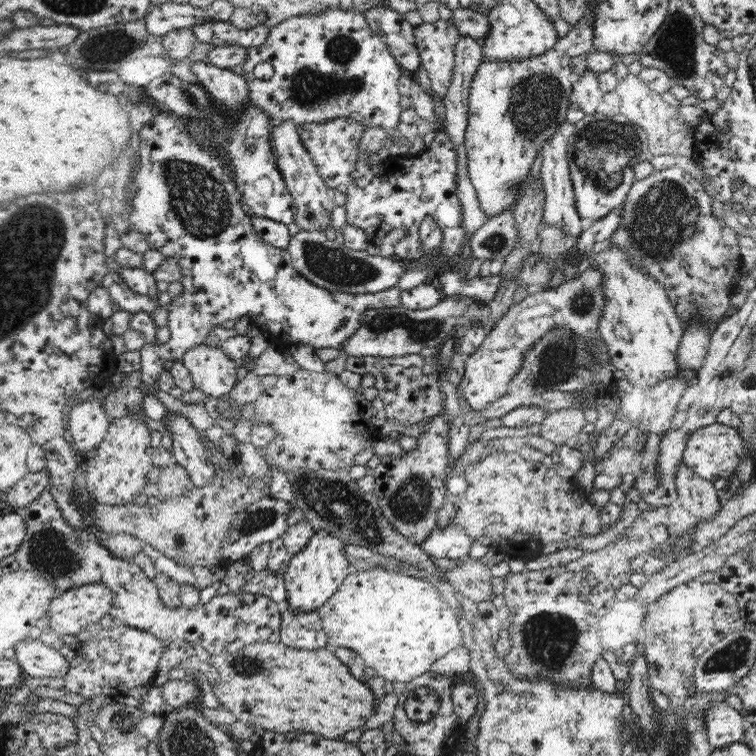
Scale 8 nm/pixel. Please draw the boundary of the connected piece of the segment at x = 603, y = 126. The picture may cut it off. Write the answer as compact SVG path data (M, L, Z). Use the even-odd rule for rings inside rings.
M609 112L578 128L578 133L568 144L568 169L575 206L586 224L623 208L623 202L633 185L633 176L647 163L650 152L640 130L630 124L617 122Z

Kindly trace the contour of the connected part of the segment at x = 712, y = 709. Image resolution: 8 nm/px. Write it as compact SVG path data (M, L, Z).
M734 700L711 703L706 712L706 735L714 748L724 748L744 739L749 725Z

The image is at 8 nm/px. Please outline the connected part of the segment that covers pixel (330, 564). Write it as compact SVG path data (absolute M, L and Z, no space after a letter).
M327 530L315 531L310 539L306 549L293 556L283 574L287 594L284 603L292 612L317 611L330 600L330 596L354 569L353 563L344 555L344 546L348 544L346 541Z

